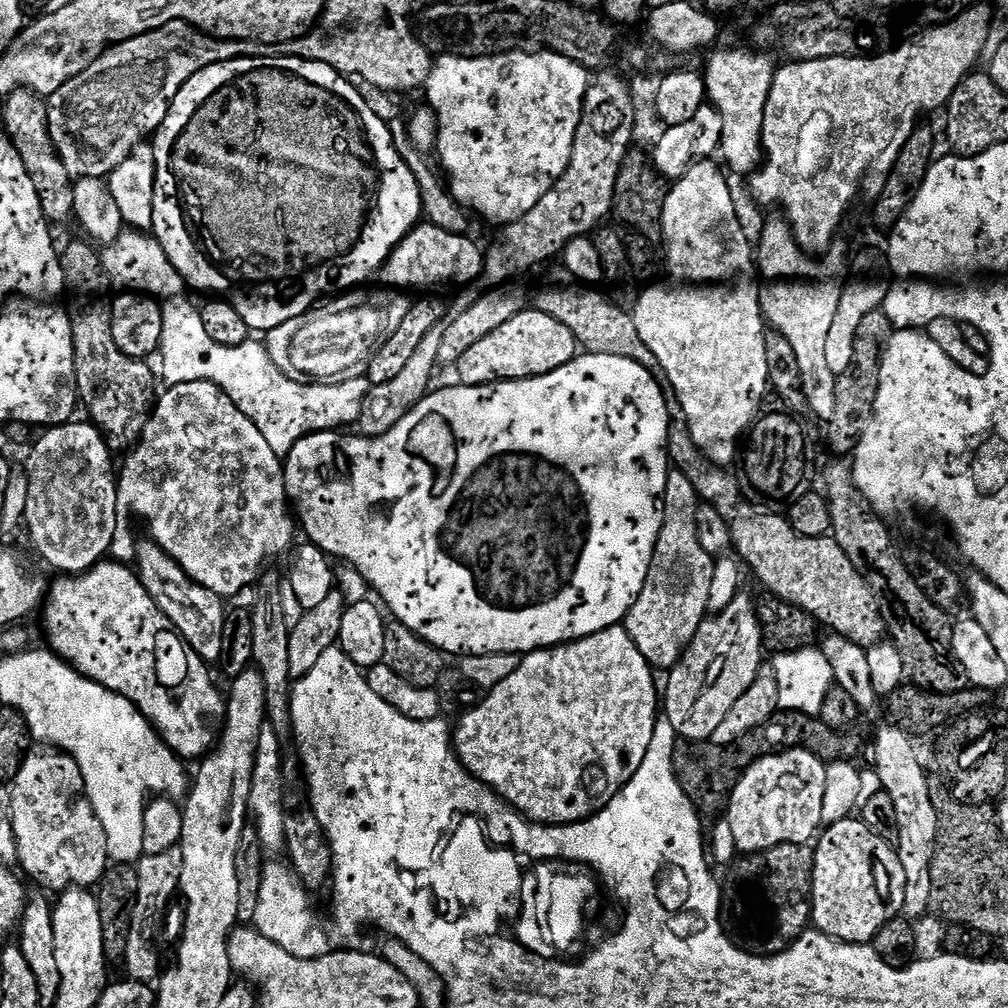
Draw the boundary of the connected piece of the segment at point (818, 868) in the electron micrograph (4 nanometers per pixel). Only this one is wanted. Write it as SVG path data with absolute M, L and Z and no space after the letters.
M849 818L847 820L839 820L836 824L827 825L819 833L818 841L815 845L816 861L814 862L814 874L812 875L812 919L815 931L824 932L833 940L844 940L848 944L871 944L872 939L878 934L878 930L882 930L882 926L886 926L886 922L890 922L895 916L901 915L904 911L904 899L906 898L906 873L902 871L902 862L898 858L895 847L887 844L882 838L878 838L878 834L874 834L859 818Z

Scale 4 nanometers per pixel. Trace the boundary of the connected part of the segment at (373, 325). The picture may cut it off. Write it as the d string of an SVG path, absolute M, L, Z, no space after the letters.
M368 290L341 294L301 315L306 326L288 336L294 349L288 362L292 362L296 370L304 370L300 372L304 384L320 384L320 378L327 378L329 382L350 380L363 373L378 350L386 346L394 330L398 330L402 315L402 304L400 308L400 300L396 297L399 295L392 290L364 291Z

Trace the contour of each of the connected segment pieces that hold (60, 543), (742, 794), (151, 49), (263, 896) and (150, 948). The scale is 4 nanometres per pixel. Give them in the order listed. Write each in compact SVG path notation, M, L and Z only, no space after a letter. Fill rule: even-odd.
M91 422L85 424L58 424L35 437L34 443L27 449L28 489L26 514L23 527L28 528L28 536L36 547L36 552L60 574L79 574L88 572L95 564L101 563L111 553L114 542L114 530L120 515L118 514L118 472L112 469L113 449L108 447L100 429Z
M792 746L753 760L726 800L726 819L734 834L737 853L763 854L774 846L809 843L822 828L822 802L826 799L827 769L828 764L817 753L807 752L804 746Z
M181 20L162 26L153 32L130 38L121 44L113 44L99 56L82 74L70 78L53 96L47 97L48 129L62 158L68 175L82 178L107 178L112 171L139 146L145 143L164 121L164 113L178 94L178 90L192 77L194 69L199 70L219 61L225 55L225 45L216 37L183 24Z
M280 864L265 869L261 882L261 893L258 894L258 908L254 927L266 938L278 942L282 950L290 950L294 958L313 960L333 951L334 944L328 937L326 929L320 925L316 912L312 909L313 897L300 882L299 876L291 871L284 872ZM312 899L312 900L311 900Z
M179 846L166 850L163 854L141 855L135 865L138 874L138 902L134 906L134 918L130 926L130 943L122 961L127 979L143 984L159 981L162 975L160 952L156 949L156 939L164 928L164 915L172 904L172 899L180 892L182 878L182 850Z

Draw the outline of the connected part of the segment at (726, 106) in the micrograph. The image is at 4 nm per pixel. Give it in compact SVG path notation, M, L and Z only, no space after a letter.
M728 48L725 52L713 51L708 60L708 69L703 69L704 90L707 99L713 108L718 110L722 118L722 138L720 139L719 155L724 155L723 163L729 169L736 172L751 174L761 167L764 159L764 143L762 142L762 122L766 114L766 98L770 94L772 79L776 77L777 65L772 64L770 57L763 51L749 50L750 52L739 52L736 48Z

